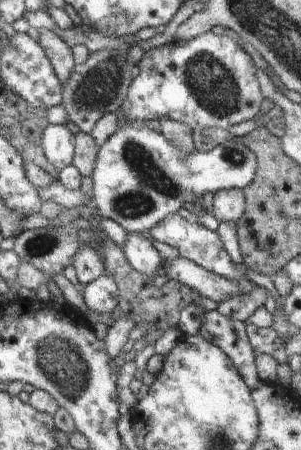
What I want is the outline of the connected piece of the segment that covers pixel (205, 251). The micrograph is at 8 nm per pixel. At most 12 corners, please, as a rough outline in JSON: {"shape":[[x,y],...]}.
{"shape":[[178,214],[149,233],[208,272],[254,289],[218,233]]}

